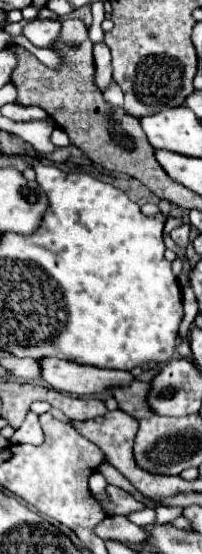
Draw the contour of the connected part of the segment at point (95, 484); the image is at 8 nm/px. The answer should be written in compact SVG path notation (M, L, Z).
M99 471L94 472L89 478L89 489L92 494L100 501L108 503L109 497L106 493L107 482Z

